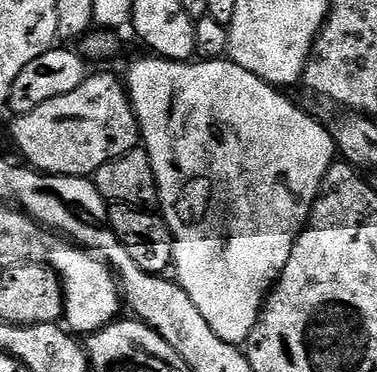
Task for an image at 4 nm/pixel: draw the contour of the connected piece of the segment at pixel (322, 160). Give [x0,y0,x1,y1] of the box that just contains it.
[126,57,338,345]

